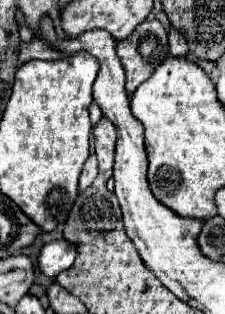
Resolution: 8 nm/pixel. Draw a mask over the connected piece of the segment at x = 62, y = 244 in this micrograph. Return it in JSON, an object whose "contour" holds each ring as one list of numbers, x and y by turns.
{"contour":[[53,240,45,244,39,254,39,270,45,276,55,278,57,274,69,270,75,258,77,258,77,246,73,246,67,240]]}

